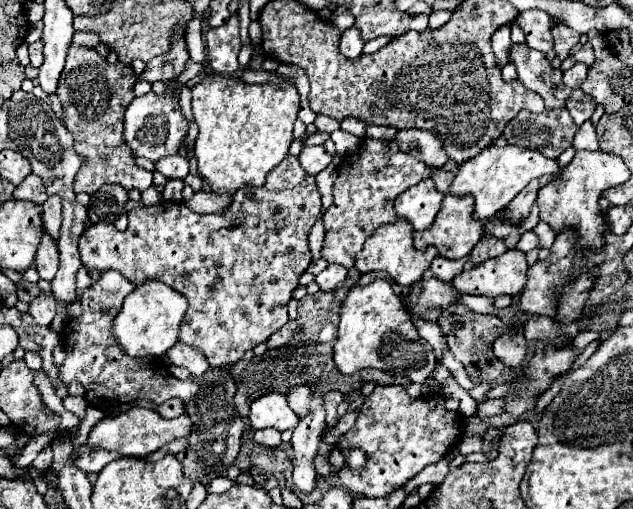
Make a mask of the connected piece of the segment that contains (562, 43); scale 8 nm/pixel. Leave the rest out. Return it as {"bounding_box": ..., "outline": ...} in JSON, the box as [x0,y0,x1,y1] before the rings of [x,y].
{"bounding_box":[552,24,580,60],"outline":[[[560,24],[552,30],[552,36],[554,36],[554,52],[558,54],[560,60],[564,60],[568,54],[570,54],[570,48],[574,44],[578,44],[580,40],[580,34],[578,32],[572,32],[572,28]]]}

